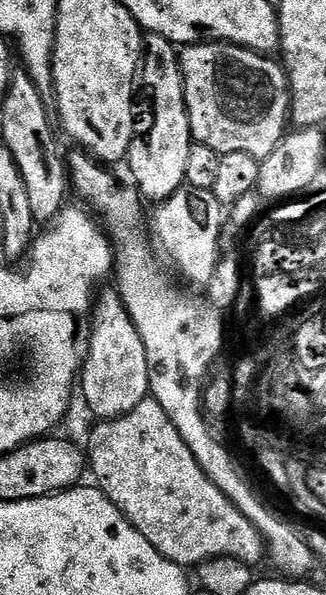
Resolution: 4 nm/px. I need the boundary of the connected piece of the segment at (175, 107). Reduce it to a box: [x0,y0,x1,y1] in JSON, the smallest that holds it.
[126,34,192,204]

